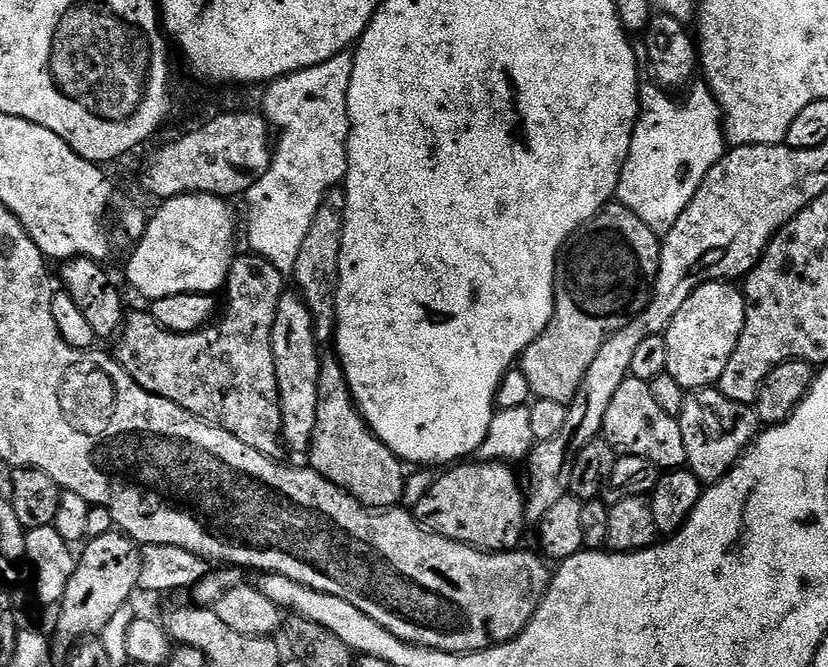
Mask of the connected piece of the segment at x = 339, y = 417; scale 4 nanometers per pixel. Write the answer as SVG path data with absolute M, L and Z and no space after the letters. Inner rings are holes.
M324 354L318 370L318 416L314 418L314 434L306 453L307 463L322 478L334 482L346 494L350 494L365 508L383 510L395 508L403 498L406 468L399 456L389 450L372 433L357 408L346 382L340 357Z

